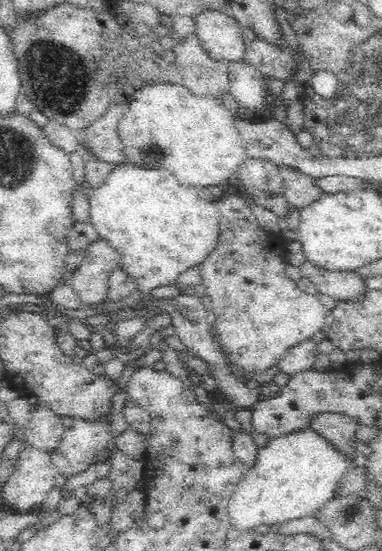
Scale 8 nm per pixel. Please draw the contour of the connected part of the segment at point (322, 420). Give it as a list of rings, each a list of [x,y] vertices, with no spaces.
[[[321,412],[309,418],[307,429],[314,431],[321,439],[327,442],[339,453],[351,453],[349,439],[353,437],[355,422],[352,419],[343,419],[337,413]]]

